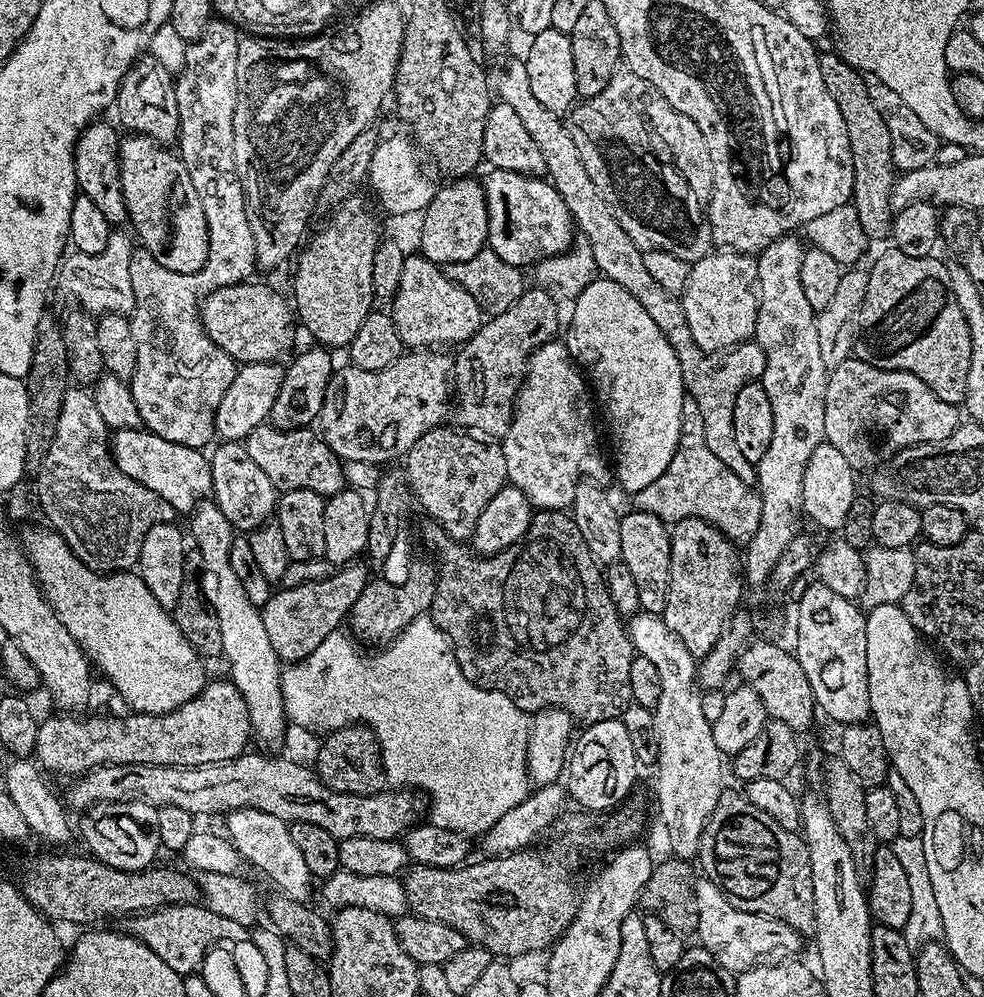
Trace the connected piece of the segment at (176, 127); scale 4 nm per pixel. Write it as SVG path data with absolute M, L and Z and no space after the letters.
M150 54L141 56L140 59L133 62L127 74L120 79L120 89L116 95L114 112L120 115L121 125L119 124L119 127L121 129L128 128L124 130L137 136L148 136L161 146L175 145L180 134L180 119L178 118L178 102L176 101L173 73L168 72L166 66L162 66L162 62L158 62Z

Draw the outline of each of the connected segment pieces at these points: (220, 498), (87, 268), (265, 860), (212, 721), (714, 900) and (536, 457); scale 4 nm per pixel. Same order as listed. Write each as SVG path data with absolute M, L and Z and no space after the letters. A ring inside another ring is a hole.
M234 440L217 443L211 449L208 465L212 475L211 495L222 514L226 514L226 522L230 522L237 533L247 534L273 519L278 493L270 478L266 478L254 458L250 458L243 443Z
M114 230L110 234L110 238L106 242L106 250L102 250L102 254L82 254L73 251L63 257L58 269L58 284L61 284L76 299L75 303L84 311L93 314L131 313L134 306L134 286L130 286L130 258L134 240L127 231L125 232L124 230Z
M238 808L229 812L226 820L228 820L227 839L231 841L241 861L248 863L249 860L254 867L261 868L280 887L277 889L291 900L307 901L307 896L312 892L314 878L306 867L294 838L290 838L289 821L274 818L274 814L266 814L253 808Z
M209 679L203 691L190 702L164 715L146 715L128 712L126 716L94 716L76 718L74 714L56 714L49 720L39 721L38 740L34 759L45 773L58 772L67 778L75 778L98 765L176 765L196 768L214 762L230 761L244 754L248 740L251 741L248 704L231 679Z
M700 878L694 884L696 905L698 906L698 926L695 935L700 936L699 943L715 956L723 968L734 974L747 972L757 967L763 956L776 952L779 948L796 948L802 943L802 937L786 922L775 920L762 914L750 914L746 910L738 910L738 906L730 906L724 891L716 881Z
M554 339L548 344L540 345L528 359L528 372L524 376L520 392L516 395L514 418L510 422L510 430L502 438L508 483L526 494L533 509L571 509L576 485L581 483L582 478L596 478L603 470L604 460L600 457L600 436L596 433L596 416L598 420L589 381L572 359L567 343Z

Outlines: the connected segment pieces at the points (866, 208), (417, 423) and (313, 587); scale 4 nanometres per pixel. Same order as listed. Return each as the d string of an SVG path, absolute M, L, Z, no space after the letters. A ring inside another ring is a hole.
M821 51L817 60L818 70L822 70L822 86L826 86L830 98L834 98L842 113L842 122L846 122L846 138L850 138L850 154L854 158L854 190L850 203L856 208L862 229L869 238L887 237L892 230L892 188L898 175L892 160L892 135L882 114L878 114L878 109L874 107L874 98L870 98L868 89L869 81L860 69L851 68L835 51Z
M408 350L399 356L386 370L362 370L345 366L333 371L326 386L326 398L318 421L318 432L328 443L330 450L345 462L356 464L384 464L387 460L407 457L408 451L422 438L428 429L445 423L444 415L449 415L448 380L454 376L453 357L443 356L440 350Z
M353 562L333 571L325 580L306 582L293 588L281 587L273 591L272 597L260 609L262 626L266 626L266 634L270 638L270 646L274 646L276 657L281 662L305 660L326 638L341 627L340 624L349 619L354 602L358 602L358 594L370 583L369 565L364 562Z

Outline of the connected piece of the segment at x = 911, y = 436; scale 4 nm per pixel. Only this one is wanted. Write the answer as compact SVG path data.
M849 358L827 373L824 439L844 455L854 470L883 465L903 448L942 442L960 427L961 409L942 402L922 378Z

